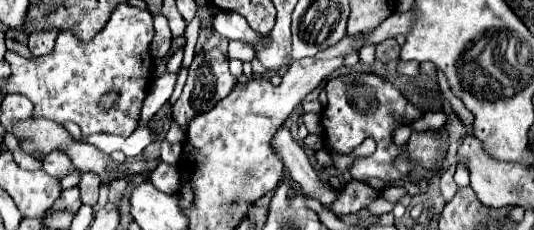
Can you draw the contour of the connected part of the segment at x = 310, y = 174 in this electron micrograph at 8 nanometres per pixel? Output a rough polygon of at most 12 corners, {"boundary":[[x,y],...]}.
{"boundary":[[286,127],[276,133],[276,153],[308,197],[324,207],[338,193],[312,167]]}

